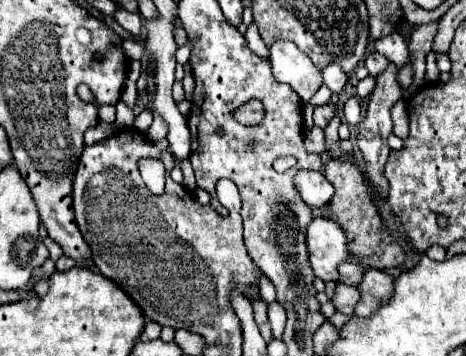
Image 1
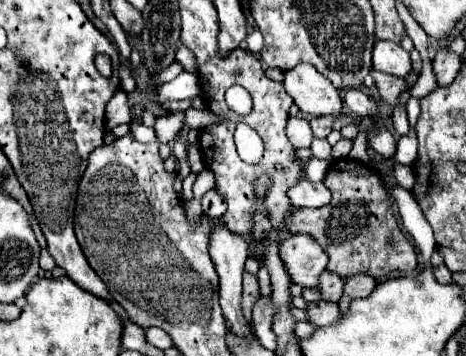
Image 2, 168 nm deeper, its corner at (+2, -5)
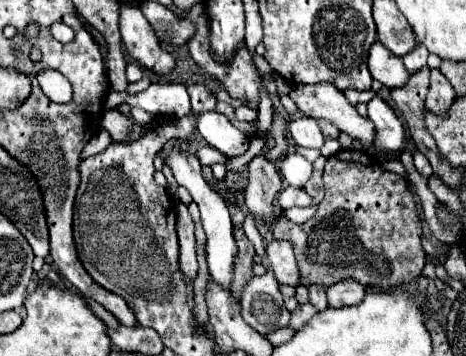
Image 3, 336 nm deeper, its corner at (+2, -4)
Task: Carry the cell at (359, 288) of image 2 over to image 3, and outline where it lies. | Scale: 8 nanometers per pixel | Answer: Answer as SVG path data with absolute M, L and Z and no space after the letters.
M342 280L328 290L328 304L332 308L344 308L344 306L354 306L360 304L366 296L366 286L354 280Z

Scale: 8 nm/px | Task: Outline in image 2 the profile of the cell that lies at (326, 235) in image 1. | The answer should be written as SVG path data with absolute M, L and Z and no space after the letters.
M290 235L280 247L280 259L292 283L302 287L316 287L318 275L326 269L326 253L308 235Z

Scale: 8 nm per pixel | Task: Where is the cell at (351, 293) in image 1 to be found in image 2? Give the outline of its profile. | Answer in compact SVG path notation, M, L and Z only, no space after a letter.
M316 301L316 303L306 305L306 315L308 315L308 323L312 323L316 327L322 327L322 325L334 323L334 319L338 319L340 311L338 311L336 303Z

